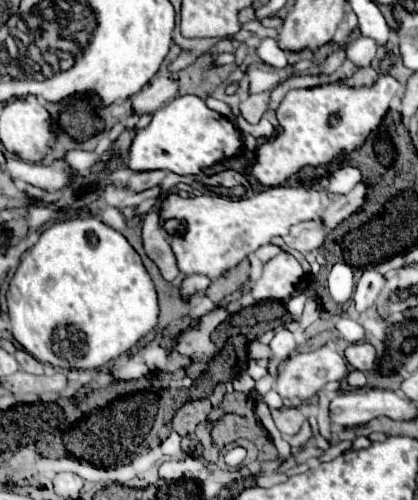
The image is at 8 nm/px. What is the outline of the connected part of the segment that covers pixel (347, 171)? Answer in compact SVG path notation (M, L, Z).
M352 165L340 167L340 169L336 169L332 173L328 191L332 191L332 193L348 193L360 181L362 181L362 171L358 167L352 167Z

